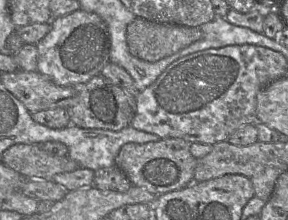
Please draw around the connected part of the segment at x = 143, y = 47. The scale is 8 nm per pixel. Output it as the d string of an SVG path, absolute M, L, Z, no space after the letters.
M135 18L126 29L130 53L147 62L157 62L203 38L199 27L164 24Z

